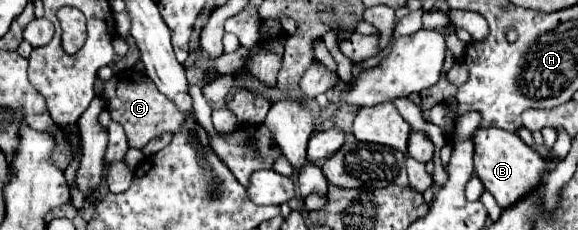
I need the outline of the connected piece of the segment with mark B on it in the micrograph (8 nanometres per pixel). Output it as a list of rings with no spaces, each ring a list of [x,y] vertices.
[[[479,127],[473,133],[473,143],[475,143],[475,173],[485,185],[485,189],[495,197],[501,209],[519,201],[525,195],[525,191],[533,191],[533,187],[541,183],[541,177],[547,171],[545,159],[533,147],[523,143],[517,133],[497,127],[487,129]]]

